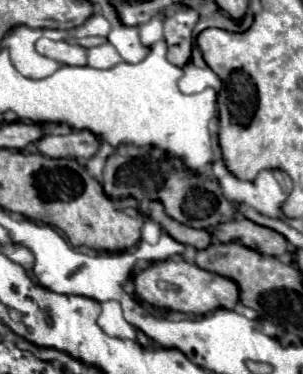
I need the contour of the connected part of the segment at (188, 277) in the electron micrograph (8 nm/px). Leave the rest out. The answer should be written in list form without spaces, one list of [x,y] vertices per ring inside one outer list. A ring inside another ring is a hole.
[[[185,260],[153,262],[153,264],[145,266],[143,270],[135,272],[133,282],[135,282],[135,294],[143,302],[147,302],[155,308],[171,310],[171,312],[203,316],[207,312],[217,310],[217,306],[225,306],[225,310],[233,310],[235,304],[239,302],[239,288],[235,282],[231,282],[229,278],[223,278],[219,274],[207,272],[207,270],[199,268],[197,264],[189,264]]]

